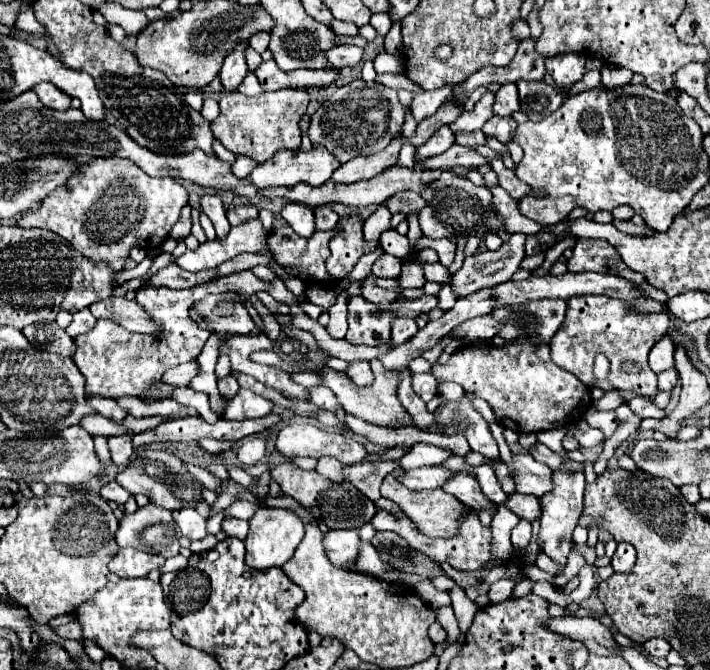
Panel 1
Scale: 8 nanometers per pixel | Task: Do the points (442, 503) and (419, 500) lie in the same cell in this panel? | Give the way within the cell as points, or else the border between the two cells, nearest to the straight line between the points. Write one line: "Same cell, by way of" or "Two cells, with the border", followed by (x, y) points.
Same cell, by way of (432, 498)

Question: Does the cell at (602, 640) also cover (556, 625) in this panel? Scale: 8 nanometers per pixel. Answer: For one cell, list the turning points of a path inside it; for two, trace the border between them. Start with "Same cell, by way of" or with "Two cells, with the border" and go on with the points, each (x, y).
Same cell, by way of (598, 636)

